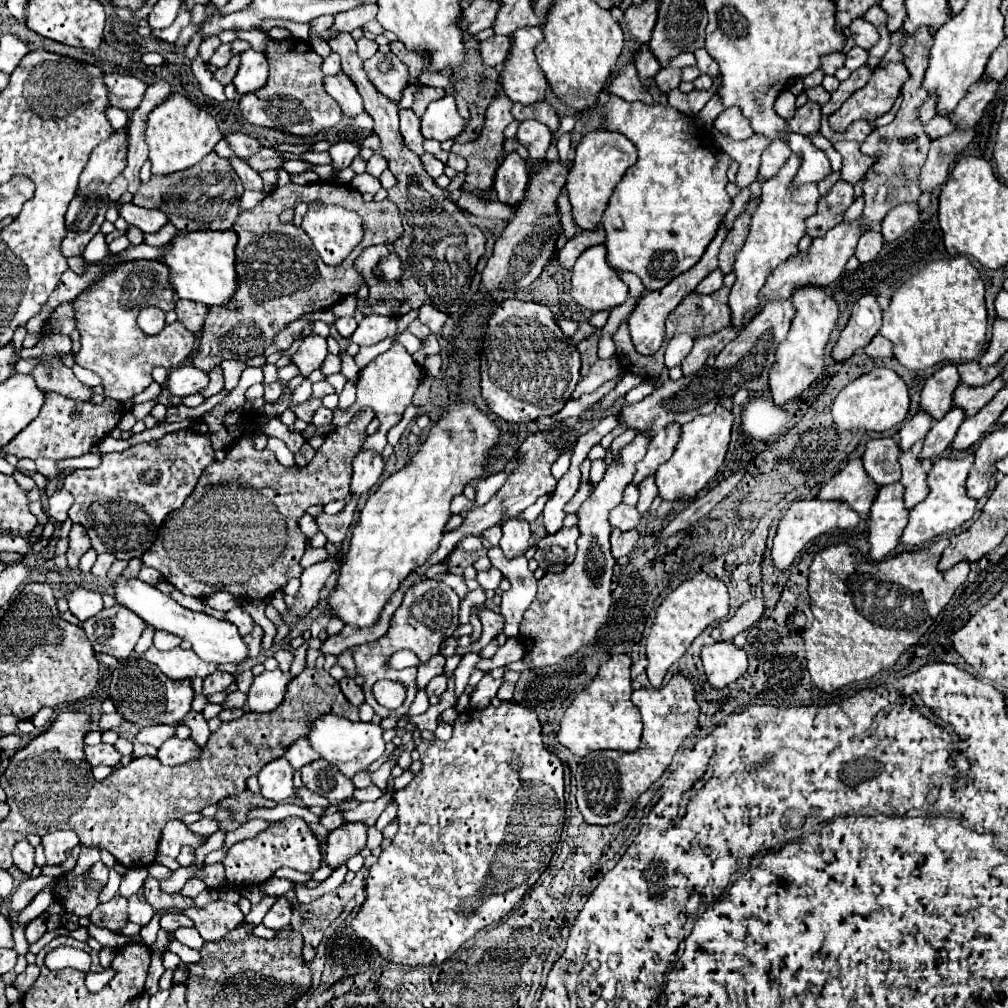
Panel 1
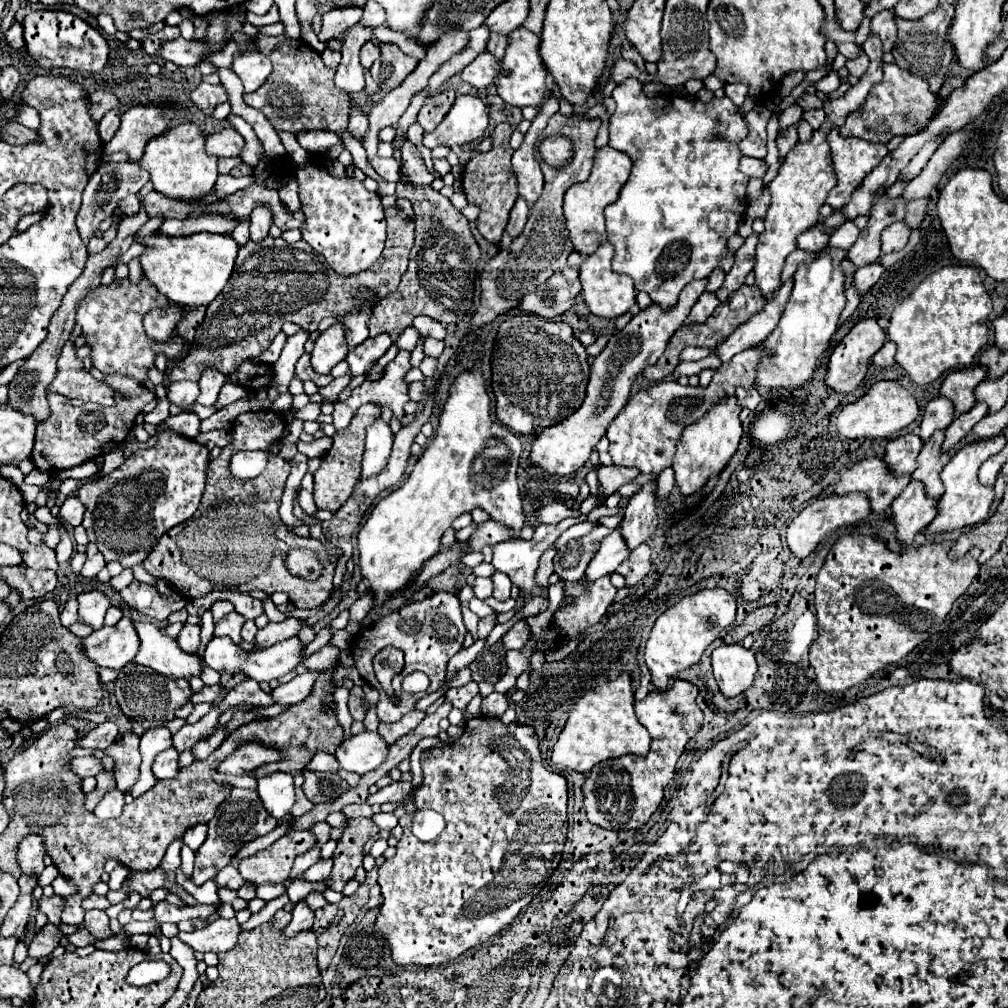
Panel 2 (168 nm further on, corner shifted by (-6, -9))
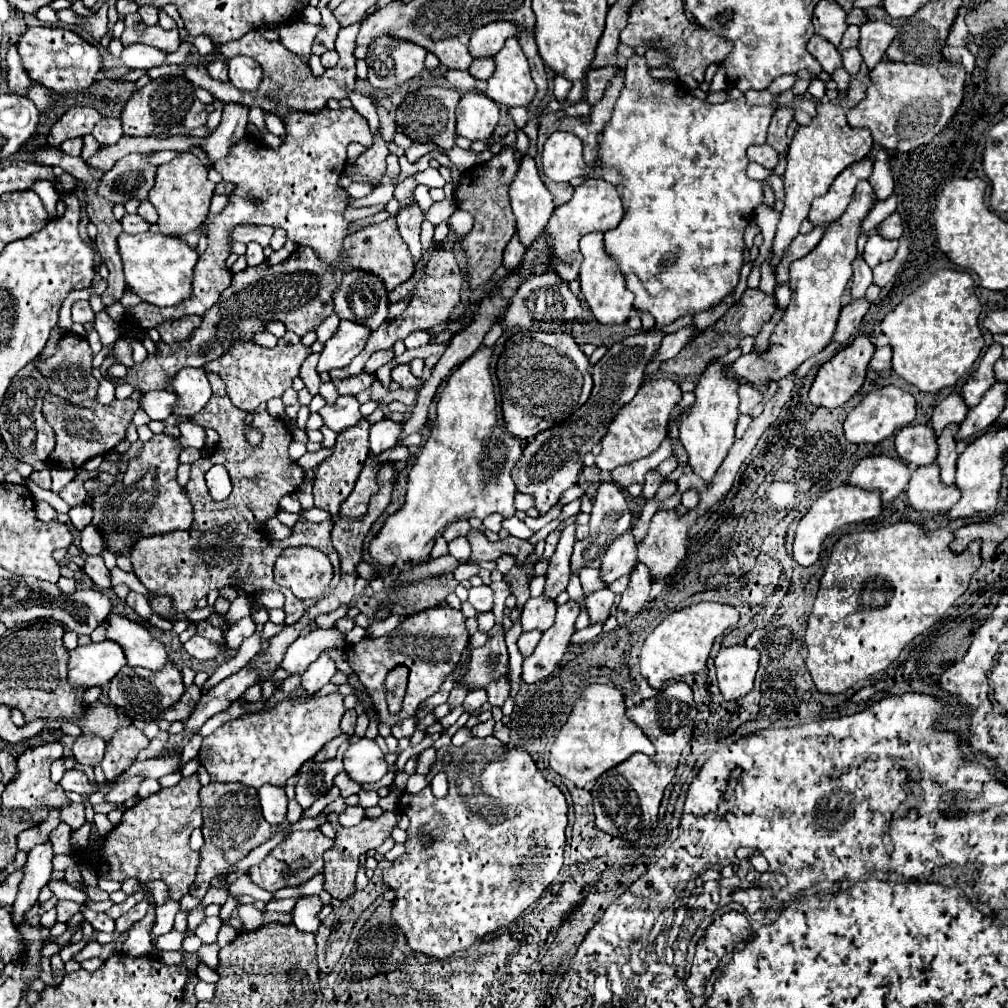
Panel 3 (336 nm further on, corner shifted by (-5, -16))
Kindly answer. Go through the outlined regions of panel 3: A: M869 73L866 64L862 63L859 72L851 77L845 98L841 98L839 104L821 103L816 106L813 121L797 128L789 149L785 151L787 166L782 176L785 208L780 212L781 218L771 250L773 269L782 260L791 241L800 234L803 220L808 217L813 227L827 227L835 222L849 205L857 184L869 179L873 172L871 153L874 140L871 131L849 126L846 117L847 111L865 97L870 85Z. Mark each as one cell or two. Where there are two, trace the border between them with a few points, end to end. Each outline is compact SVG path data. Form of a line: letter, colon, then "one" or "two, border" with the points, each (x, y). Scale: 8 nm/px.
A: two, border (870, 156), (851, 163), (830, 184), (825, 193), (811, 202), (808, 216)

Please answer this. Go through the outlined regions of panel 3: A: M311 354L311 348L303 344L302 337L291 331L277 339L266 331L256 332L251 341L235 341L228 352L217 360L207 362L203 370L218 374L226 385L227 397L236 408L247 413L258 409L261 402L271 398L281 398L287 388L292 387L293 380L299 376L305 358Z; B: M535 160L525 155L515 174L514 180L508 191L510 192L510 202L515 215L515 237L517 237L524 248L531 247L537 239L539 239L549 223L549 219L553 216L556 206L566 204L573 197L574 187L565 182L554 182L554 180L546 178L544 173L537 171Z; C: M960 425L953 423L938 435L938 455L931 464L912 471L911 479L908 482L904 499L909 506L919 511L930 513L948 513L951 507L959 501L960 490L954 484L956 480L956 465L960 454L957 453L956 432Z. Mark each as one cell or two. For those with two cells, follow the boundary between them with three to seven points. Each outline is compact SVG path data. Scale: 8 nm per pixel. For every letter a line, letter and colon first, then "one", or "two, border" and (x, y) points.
A: two, border (278, 339), (273, 347), (263, 347), (251, 341)
B: two, border (540, 174), (539, 177), (556, 205)
C: two, border (933, 461), (939, 468), (939, 477), (947, 484), (953, 483)

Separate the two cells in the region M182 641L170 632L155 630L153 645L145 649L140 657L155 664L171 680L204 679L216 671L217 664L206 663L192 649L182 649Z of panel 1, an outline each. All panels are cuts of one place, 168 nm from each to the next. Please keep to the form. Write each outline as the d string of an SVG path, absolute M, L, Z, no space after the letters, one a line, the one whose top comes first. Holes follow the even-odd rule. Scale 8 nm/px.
M155 630L153 637L153 646L156 648L167 651L174 647L180 647L180 643L183 640L179 636L170 634L170 632L164 632L164 630Z
M152 645L140 657L155 664L171 680L204 679L217 669L217 664L206 663L194 650L181 647L163 651Z

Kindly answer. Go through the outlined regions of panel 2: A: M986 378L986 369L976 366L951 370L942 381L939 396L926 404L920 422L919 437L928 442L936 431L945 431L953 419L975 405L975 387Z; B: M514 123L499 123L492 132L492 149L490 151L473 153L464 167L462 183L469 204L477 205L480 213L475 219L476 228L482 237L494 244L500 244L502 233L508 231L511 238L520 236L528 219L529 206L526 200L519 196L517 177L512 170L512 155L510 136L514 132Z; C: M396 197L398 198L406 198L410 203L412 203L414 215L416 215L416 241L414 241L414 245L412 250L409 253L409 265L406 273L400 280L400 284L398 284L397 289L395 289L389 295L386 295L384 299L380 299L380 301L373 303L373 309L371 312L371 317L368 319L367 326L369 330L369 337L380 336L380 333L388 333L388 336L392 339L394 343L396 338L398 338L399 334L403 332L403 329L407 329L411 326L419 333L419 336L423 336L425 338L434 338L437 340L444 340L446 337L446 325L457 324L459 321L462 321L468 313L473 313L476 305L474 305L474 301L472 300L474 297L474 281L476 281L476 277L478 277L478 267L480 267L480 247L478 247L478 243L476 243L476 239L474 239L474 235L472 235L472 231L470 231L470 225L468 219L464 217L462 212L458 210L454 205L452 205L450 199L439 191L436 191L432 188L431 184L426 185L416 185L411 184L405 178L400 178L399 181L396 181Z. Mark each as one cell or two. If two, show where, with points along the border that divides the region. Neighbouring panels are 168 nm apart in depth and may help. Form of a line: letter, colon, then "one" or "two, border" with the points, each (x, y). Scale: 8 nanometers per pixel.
A: two, border (939, 396), (945, 396), (951, 402), (954, 418)
B: two, border (518, 195), (508, 214), (506, 229)
C: two, border (412, 325), (411, 322), (416, 316), (424, 314), (438, 320), (445, 326)

